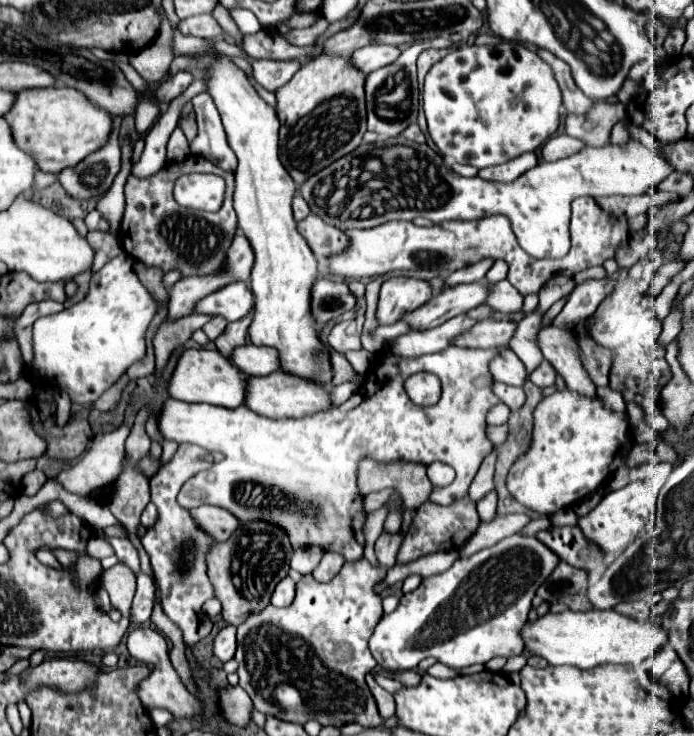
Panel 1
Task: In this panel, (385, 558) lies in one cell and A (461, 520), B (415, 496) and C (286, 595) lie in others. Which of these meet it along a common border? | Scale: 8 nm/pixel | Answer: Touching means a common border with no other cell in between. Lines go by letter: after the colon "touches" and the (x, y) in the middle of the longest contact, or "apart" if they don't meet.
A: touches (398, 550)
B: apart
C: apart

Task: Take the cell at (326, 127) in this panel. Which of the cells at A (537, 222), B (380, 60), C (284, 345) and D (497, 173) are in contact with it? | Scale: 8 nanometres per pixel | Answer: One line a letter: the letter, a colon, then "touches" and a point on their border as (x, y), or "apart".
A: touches (330, 164)
B: touches (356, 66)
C: touches (279, 151)
D: apart

